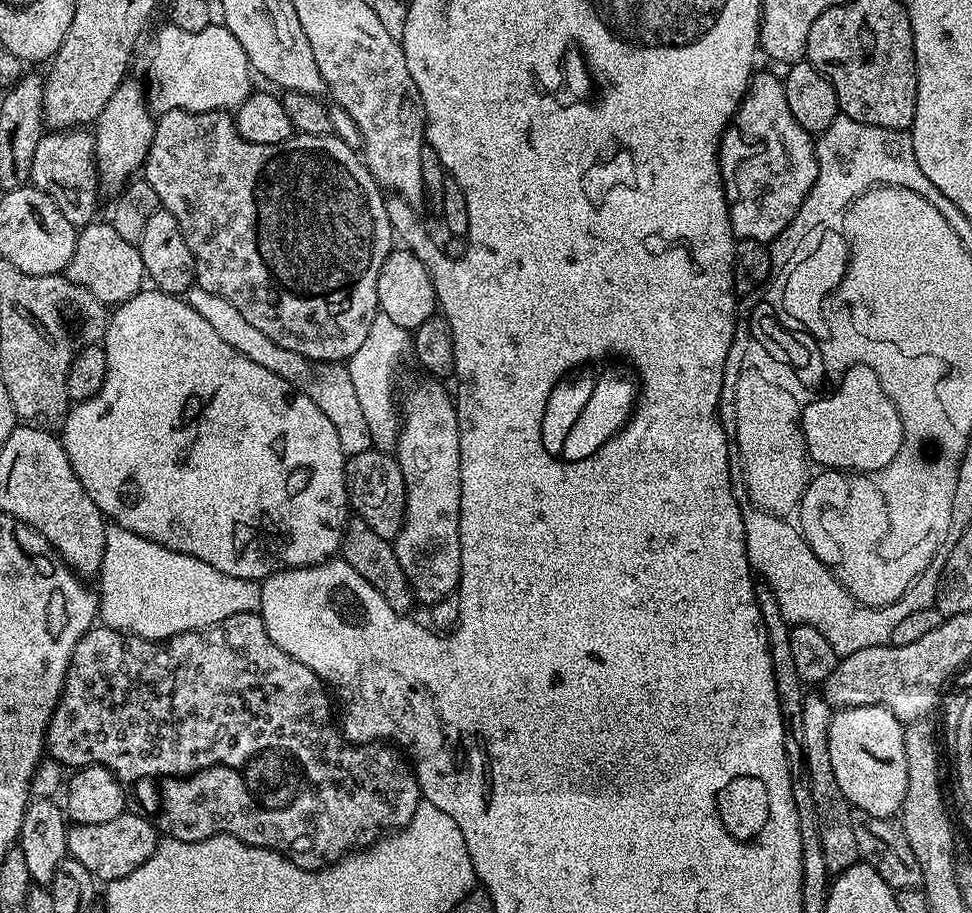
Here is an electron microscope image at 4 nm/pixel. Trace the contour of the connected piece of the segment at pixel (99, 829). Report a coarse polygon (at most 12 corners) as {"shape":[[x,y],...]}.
{"shape":[[125,810],[72,824],[68,856],[100,882],[138,870],[158,828]]}

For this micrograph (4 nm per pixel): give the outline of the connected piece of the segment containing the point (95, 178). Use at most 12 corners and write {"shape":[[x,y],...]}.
{"shape":[[52,130],[34,149],[30,184],[77,226],[102,193],[95,135]]}

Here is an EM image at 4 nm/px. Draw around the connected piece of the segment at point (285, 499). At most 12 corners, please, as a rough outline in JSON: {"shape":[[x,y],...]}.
{"shape":[[187,299],[111,309],[58,436],[115,527],[263,582],[339,553],[326,414]]}

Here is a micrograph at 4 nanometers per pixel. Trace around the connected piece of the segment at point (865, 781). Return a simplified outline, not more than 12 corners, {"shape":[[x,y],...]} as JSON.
{"shape":[[880,704],[833,711],[830,766],[855,811],[892,818],[904,727]]}

